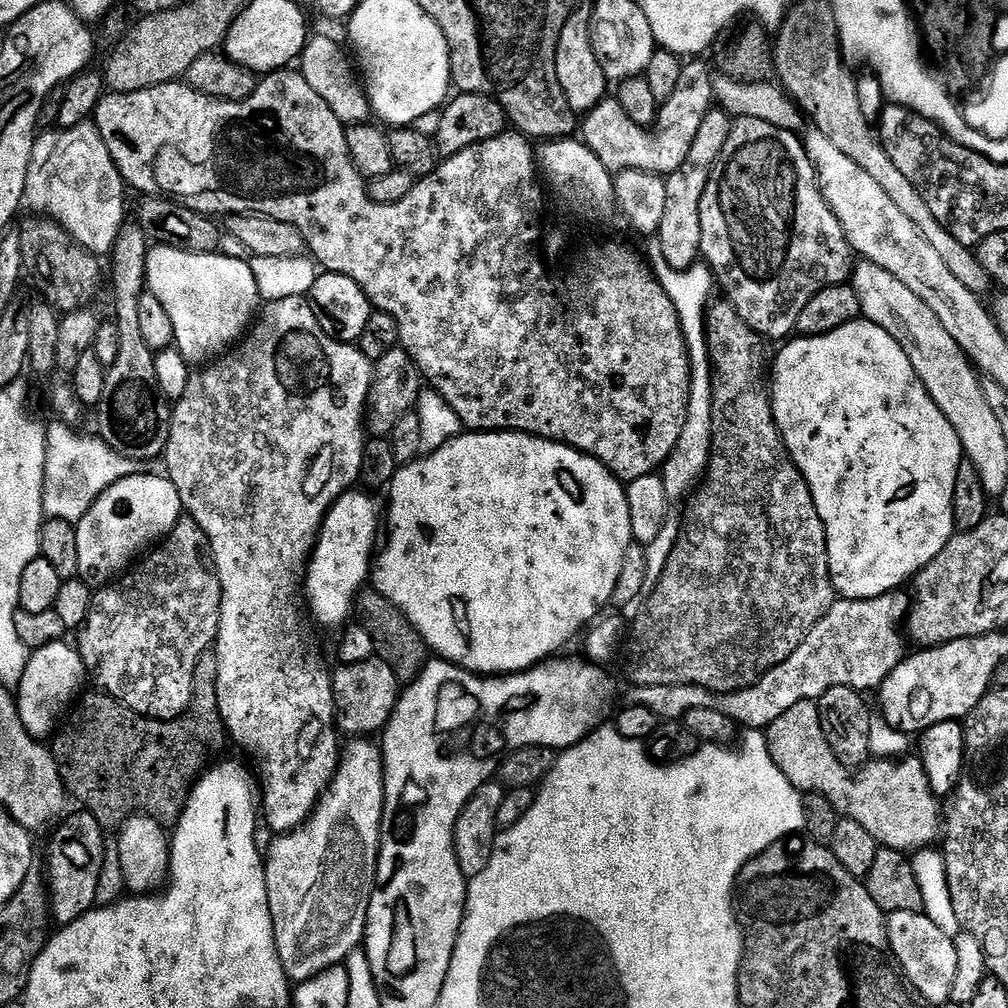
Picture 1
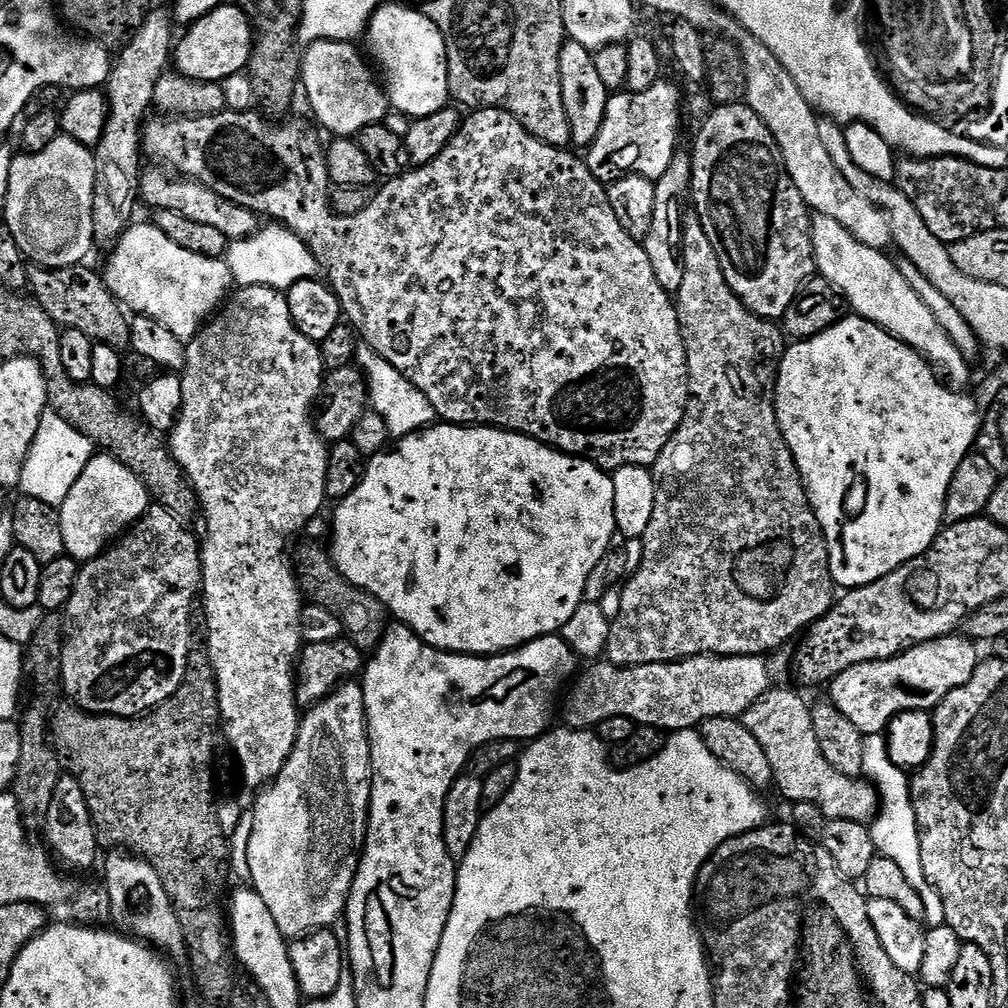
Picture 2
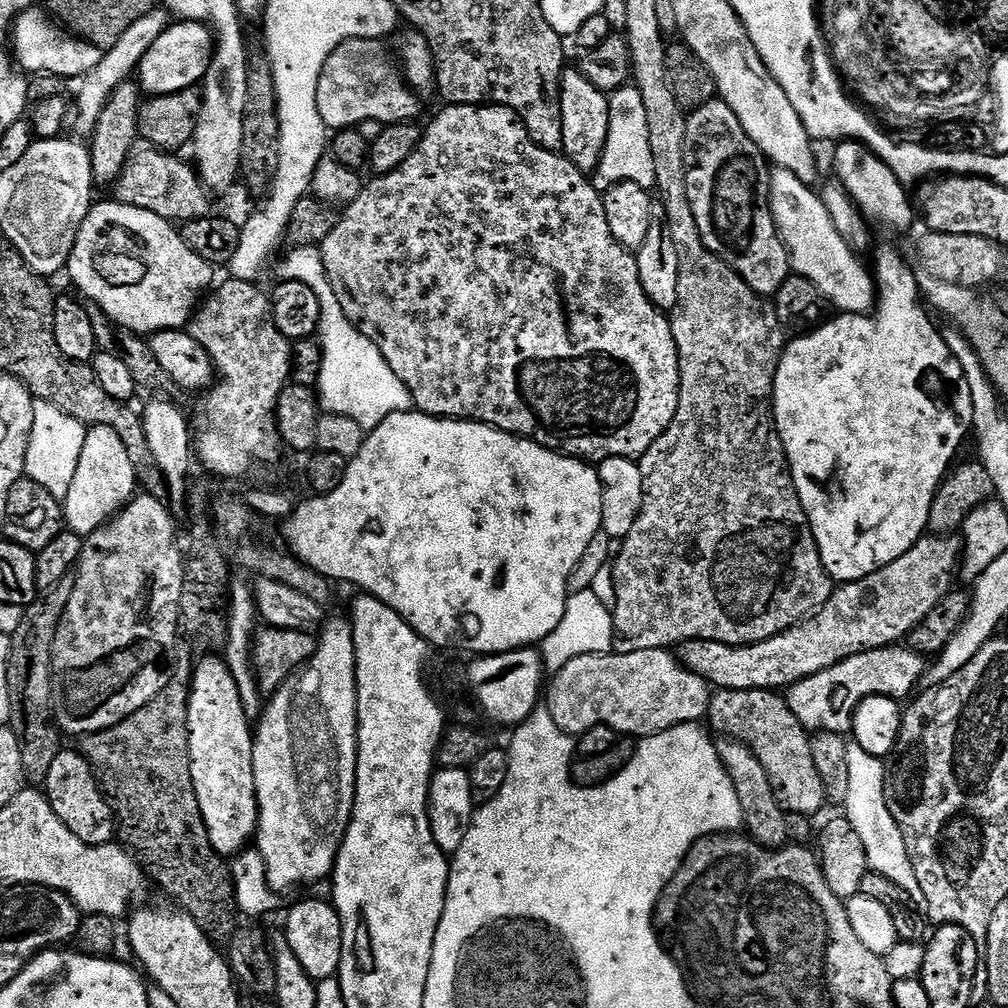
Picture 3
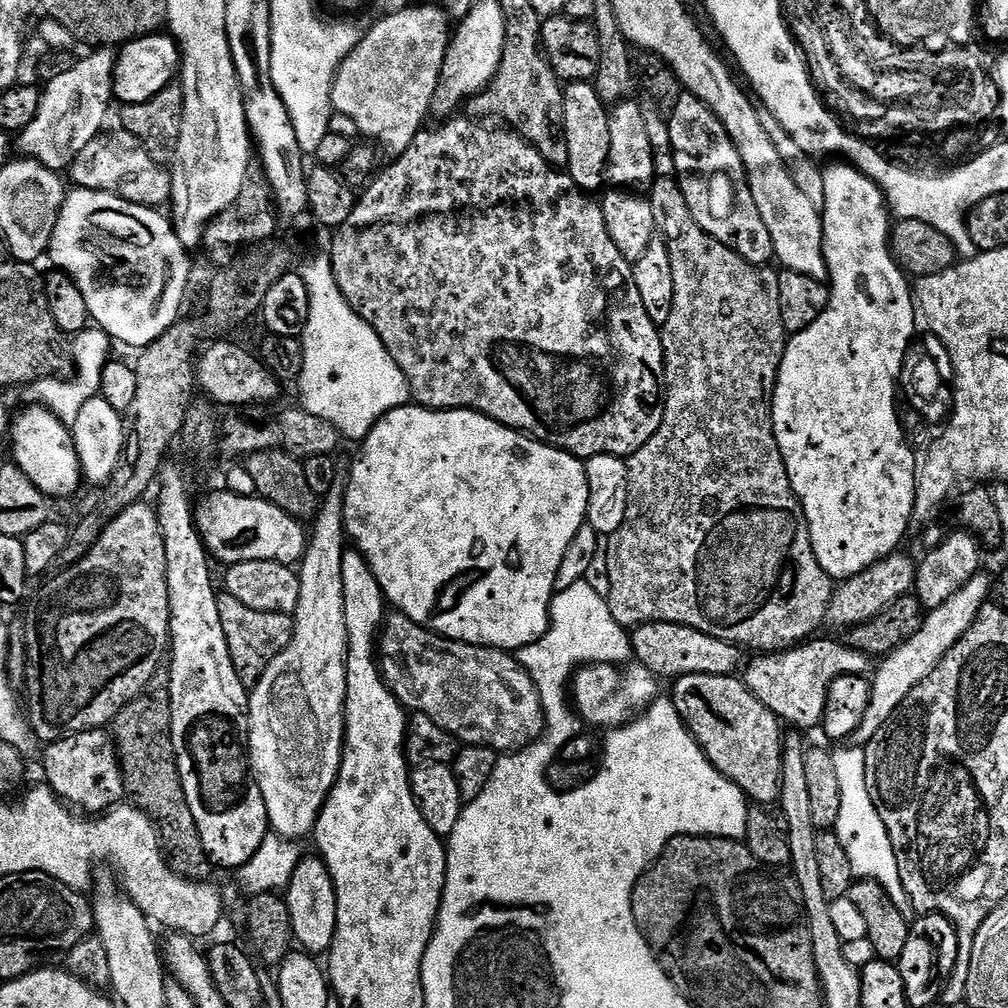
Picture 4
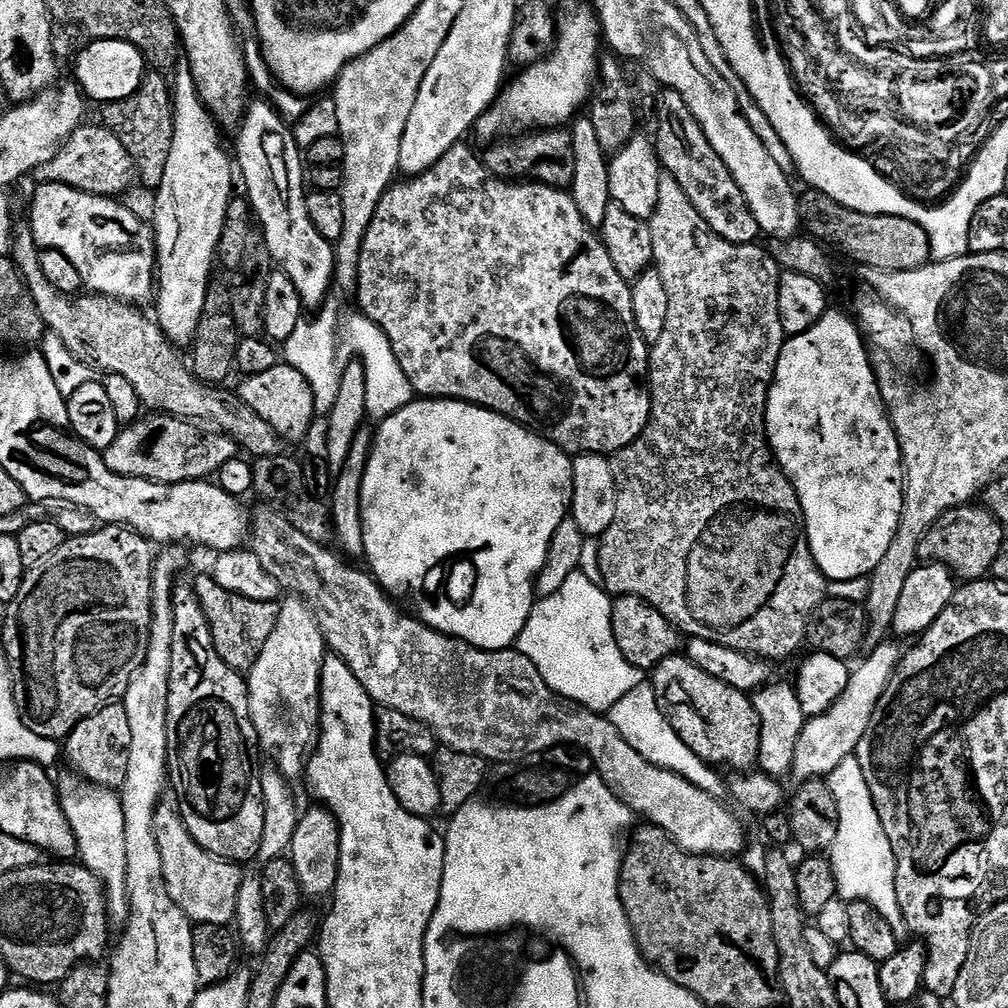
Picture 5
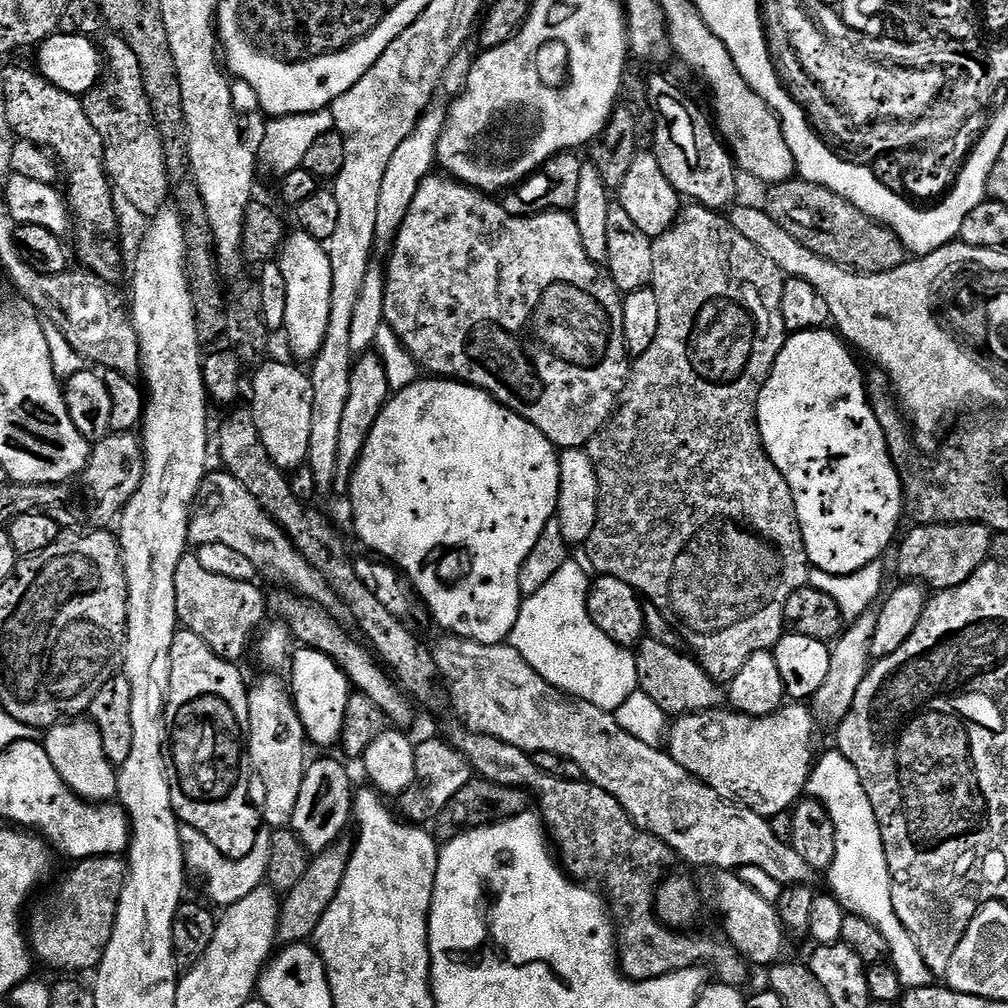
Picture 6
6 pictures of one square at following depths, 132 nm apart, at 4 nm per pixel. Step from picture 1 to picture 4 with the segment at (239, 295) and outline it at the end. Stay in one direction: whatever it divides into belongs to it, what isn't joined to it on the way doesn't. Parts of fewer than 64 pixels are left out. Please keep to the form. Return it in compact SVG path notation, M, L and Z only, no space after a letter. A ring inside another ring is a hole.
M76 188L69 191L64 200L64 205L60 211L58 222L54 226L52 235L52 247L50 257L57 264L55 266L61 273L67 273L75 282L78 290L82 292L82 298L85 299L88 307L89 317L94 321L95 326L105 331L108 337L118 345L129 344L135 350L143 350L148 345L154 343L162 334L166 334L181 319L180 307L184 304L184 295L188 292L188 279L192 276L192 264L188 261L188 256L184 253L184 244L176 237L176 232L172 229L172 224L167 220L161 211L157 209L143 207L140 204L131 203L120 196L112 195L109 192L95 192L89 188Z

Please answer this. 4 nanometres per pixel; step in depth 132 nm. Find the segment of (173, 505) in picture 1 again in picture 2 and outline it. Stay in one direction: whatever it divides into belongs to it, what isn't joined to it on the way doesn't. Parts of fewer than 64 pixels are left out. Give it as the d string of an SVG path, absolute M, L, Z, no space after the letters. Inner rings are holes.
M109 453L93 455L58 508L63 551L67 557L82 564L93 560L108 543L140 520L151 502L148 489L132 469Z

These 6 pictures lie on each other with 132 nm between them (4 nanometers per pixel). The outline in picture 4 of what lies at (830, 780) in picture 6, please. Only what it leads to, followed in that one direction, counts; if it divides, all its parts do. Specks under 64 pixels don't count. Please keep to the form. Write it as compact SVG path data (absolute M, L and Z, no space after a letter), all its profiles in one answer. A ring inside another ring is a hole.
M854 748L844 764L837 765L838 782L844 791L844 814L838 818L834 829L836 837L842 842L847 857L850 858L852 875L855 879L878 881L889 892L899 889L901 861L893 848L893 833L886 830L879 805L876 803L871 785L870 770L866 768L863 749Z

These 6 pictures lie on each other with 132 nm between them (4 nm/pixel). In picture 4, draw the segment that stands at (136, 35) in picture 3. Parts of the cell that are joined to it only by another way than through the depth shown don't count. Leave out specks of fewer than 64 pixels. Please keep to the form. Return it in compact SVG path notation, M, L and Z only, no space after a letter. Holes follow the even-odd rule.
M97 48L87 53L89 56L82 60L77 59L72 70L45 83L40 92L40 104L33 116L33 121L19 133L20 148L25 157L37 160L52 172L63 173L75 160L86 146L96 136L101 135L104 119L108 116L108 103L113 103L113 76L116 70L117 53L112 48Z

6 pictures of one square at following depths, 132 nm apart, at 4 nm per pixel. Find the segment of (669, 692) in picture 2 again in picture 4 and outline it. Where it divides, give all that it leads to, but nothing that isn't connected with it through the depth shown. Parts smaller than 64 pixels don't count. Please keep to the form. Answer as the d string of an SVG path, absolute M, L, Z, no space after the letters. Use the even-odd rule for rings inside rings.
M630 662L622 667L613 664L592 664L585 665L573 673L570 681L570 698L576 713L577 712L590 724L602 726L604 730L624 727L629 721L636 719L641 713L659 699L659 679L653 675L648 667L638 662Z

